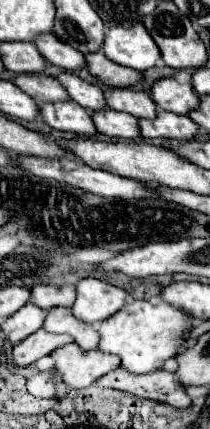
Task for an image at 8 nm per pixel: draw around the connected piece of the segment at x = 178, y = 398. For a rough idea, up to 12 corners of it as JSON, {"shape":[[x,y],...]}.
{"shape":[[119,369],[97,385],[135,397],[189,407],[175,375],[131,375]]}

